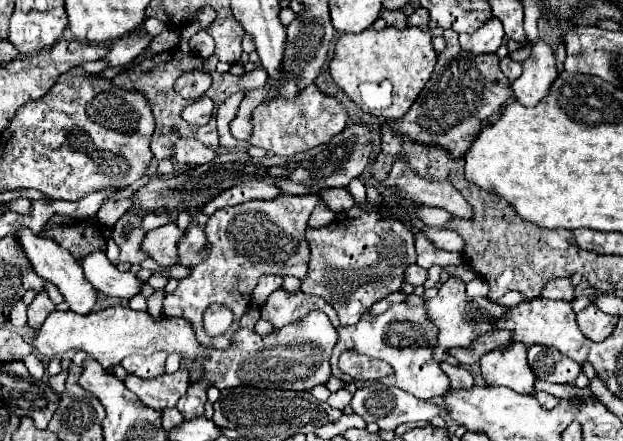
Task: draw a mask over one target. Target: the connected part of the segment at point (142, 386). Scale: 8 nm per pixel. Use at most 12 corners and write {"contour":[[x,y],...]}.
{"contour":[[187,368],[153,380],[127,376],[125,386],[155,410],[173,408],[187,392]]}

